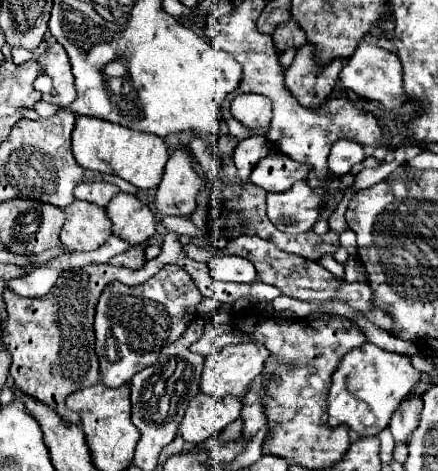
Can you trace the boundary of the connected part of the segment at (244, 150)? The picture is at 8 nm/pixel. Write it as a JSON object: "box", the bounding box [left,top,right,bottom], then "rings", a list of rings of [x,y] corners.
{"box":[234,135,270,183],"rings":[[[254,135],[254,137],[248,137],[244,141],[238,143],[236,151],[234,151],[234,165],[238,169],[238,177],[246,183],[250,183],[250,173],[252,169],[256,167],[256,163],[266,157],[270,153],[270,145],[264,137],[260,135]]]}

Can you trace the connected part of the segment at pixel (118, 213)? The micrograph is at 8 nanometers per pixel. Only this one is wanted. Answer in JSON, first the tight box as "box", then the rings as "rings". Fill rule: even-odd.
{"box":[106,193,158,245],"rings":[[[118,193],[106,207],[112,221],[114,235],[130,241],[132,245],[148,241],[158,227],[158,219],[148,201],[130,193]]]}

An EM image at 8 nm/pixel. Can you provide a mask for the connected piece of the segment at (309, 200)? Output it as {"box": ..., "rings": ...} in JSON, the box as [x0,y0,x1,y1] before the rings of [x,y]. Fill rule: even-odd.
{"box":[268,181,320,233],"rings":[[[304,181],[284,193],[268,193],[268,217],[284,233],[310,231],[320,213],[320,195]]]}

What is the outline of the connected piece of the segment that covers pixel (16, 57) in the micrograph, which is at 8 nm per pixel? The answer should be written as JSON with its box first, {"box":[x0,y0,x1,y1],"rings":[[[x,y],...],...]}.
{"box":[11,38,48,65],"rings":[[[46,38],[42,40],[42,43],[34,51],[24,51],[24,48],[12,48],[11,55],[14,63],[20,65],[28,60],[39,58],[46,52],[48,48],[48,42]]]}

